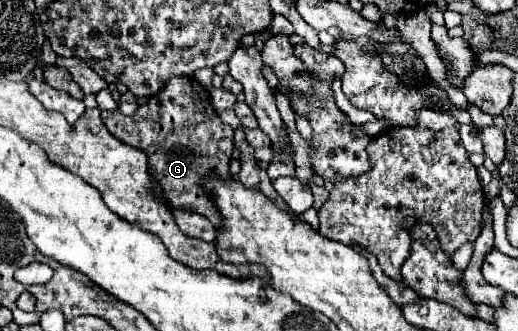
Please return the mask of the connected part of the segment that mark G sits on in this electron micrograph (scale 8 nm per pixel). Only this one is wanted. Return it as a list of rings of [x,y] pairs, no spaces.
[[[173,76],[165,84],[165,88],[159,94],[151,96],[147,104],[139,106],[133,116],[125,116],[119,110],[113,110],[113,112],[101,110],[101,118],[103,118],[103,122],[107,122],[107,130],[115,138],[119,138],[121,142],[127,142],[129,146],[143,150],[149,156],[151,176],[159,184],[157,196],[165,204],[169,204],[173,210],[181,208],[181,210],[197,212],[197,214],[205,216],[215,228],[219,228],[219,212],[215,212],[215,204],[211,204],[211,198],[203,192],[201,180],[209,170],[217,170],[223,178],[229,178],[227,160],[231,160],[231,154],[233,154],[233,130],[231,130],[231,126],[227,126],[219,120],[215,108],[211,108],[209,92],[195,78]]]

